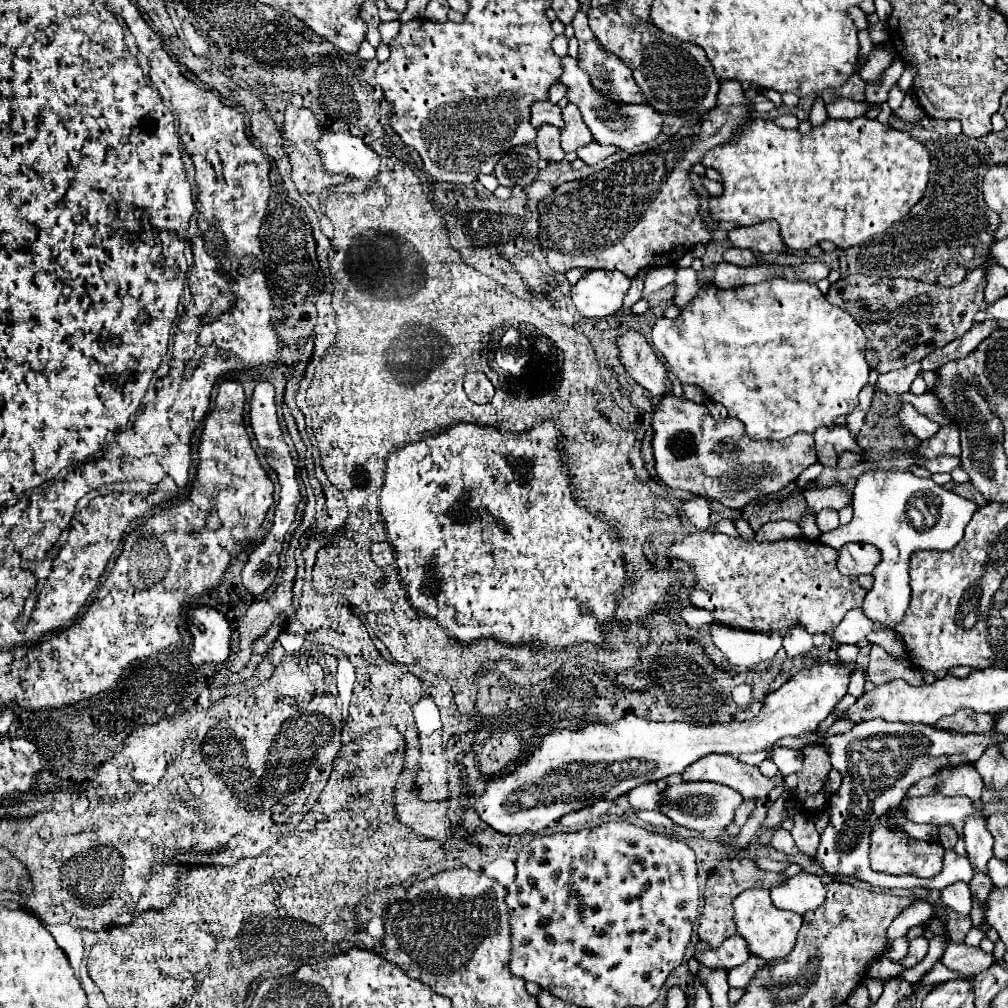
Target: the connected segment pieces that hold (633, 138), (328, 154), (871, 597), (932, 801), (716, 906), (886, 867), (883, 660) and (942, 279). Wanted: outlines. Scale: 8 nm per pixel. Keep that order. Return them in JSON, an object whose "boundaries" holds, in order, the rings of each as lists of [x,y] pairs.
{"boundaries":[[[[562,58],[564,62],[564,74],[560,76],[560,82],[564,82],[568,86],[568,94],[566,98],[570,102],[574,102],[580,112],[582,112],[582,120],[584,124],[588,126],[588,130],[592,132],[592,138],[604,146],[612,144],[620,150],[632,150],[640,144],[646,144],[646,142],[652,142],[660,132],[662,132],[662,124],[664,124],[664,118],[658,110],[654,110],[652,106],[648,104],[622,104],[622,110],[618,110],[620,104],[612,102],[610,98],[602,96],[590,82],[590,76],[578,68],[578,62],[576,58]]],[[[326,130],[316,142],[316,150],[328,174],[372,180],[380,172],[378,154],[356,136]]],[[[868,468],[854,486],[852,498],[854,518],[846,526],[838,526],[820,536],[820,542],[840,550],[848,542],[868,542],[880,548],[882,562],[876,566],[874,586],[864,598],[864,614],[878,622],[880,628],[892,630],[900,624],[908,604],[910,604],[910,576],[908,576],[908,558],[916,550],[952,550],[974,512],[980,508],[976,502],[970,502],[930,478],[918,478],[896,468]]],[[[920,796],[920,798],[904,798],[900,808],[906,812],[910,822],[916,824],[952,824],[954,830],[960,834],[964,828],[964,818],[976,810],[972,800],[964,796]]],[[[726,858],[726,860],[718,862],[718,866],[710,872],[710,876],[706,880],[706,888],[704,888],[704,910],[702,910],[700,924],[698,924],[700,940],[708,942],[712,948],[718,948],[722,940],[736,934],[732,907],[734,898],[746,888],[770,888],[772,884],[782,882],[782,880],[784,880],[782,874],[764,872],[754,864],[754,860],[748,860],[748,858]]],[[[878,824],[872,830],[872,846],[870,846],[870,862],[874,872],[884,872],[884,874],[912,874],[916,878],[934,878],[942,870],[942,858],[944,858],[944,848],[936,840],[916,840],[910,838],[904,830],[892,828],[888,824]]],[[[872,646],[870,650],[870,664],[868,664],[868,678],[874,684],[884,684],[888,682],[888,678],[902,678],[908,684],[920,686],[924,684],[922,672],[916,670],[916,666],[912,666],[910,662],[900,662],[896,658],[892,658],[884,648],[880,646]]],[[[950,264],[940,276],[938,276],[938,284],[940,286],[956,286],[958,282],[962,282],[962,278],[966,276],[964,268],[958,264]]]]}

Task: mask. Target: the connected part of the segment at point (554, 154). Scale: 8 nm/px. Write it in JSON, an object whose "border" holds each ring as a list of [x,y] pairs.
{"border":[[[554,126],[538,128],[536,150],[538,150],[540,158],[544,158],[548,162],[560,162],[564,158],[564,150],[560,148],[560,130],[556,130]]]}

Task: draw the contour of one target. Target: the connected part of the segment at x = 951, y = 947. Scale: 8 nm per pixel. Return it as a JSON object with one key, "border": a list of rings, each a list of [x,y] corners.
{"border":[[[950,942],[942,956],[942,962],[950,970],[956,970],[956,972],[978,974],[978,972],[988,970],[992,964],[996,964],[996,958],[994,954],[986,954],[982,948],[968,946],[964,942],[958,942],[958,944]]]}

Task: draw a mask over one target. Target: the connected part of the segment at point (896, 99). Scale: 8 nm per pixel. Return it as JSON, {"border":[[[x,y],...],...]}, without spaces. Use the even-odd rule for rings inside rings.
{"border":[[[894,84],[894,86],[890,88],[890,92],[888,92],[888,106],[890,106],[892,110],[898,110],[900,104],[902,104],[902,100],[904,100],[904,92],[900,90],[898,84]]]}

